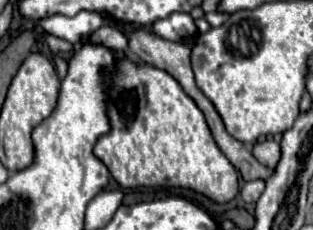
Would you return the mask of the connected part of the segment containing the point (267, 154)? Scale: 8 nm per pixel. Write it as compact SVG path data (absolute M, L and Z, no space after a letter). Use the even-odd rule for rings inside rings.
M266 139L262 143L256 143L256 145L252 145L250 151L256 157L256 161L268 169L274 169L280 159L280 145L274 139Z

